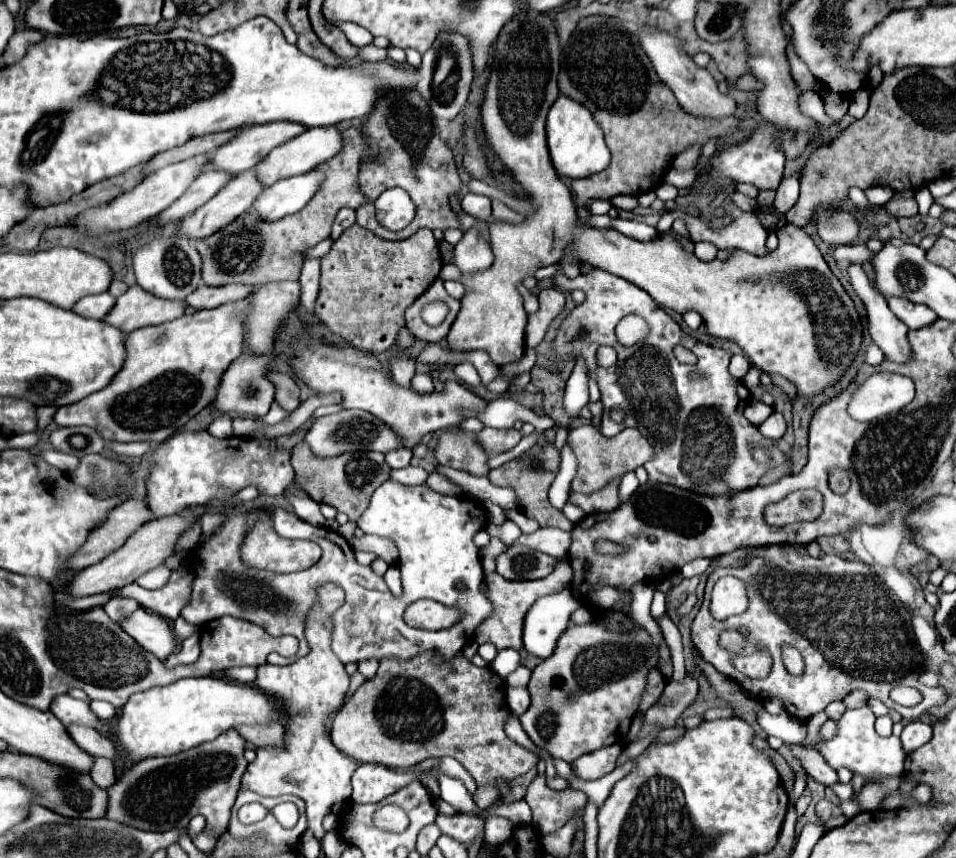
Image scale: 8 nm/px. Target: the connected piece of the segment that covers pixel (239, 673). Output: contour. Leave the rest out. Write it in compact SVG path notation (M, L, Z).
M246 666L239 668L230 668L223 672L224 677L235 680L243 684L251 684L256 678L257 667Z

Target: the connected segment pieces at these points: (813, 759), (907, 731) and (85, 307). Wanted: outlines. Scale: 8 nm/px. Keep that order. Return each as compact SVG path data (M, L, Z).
M792 746L792 754L794 754L794 758L798 758L802 768L806 770L806 774L812 776L816 782L822 782L824 786L838 782L836 772L824 762L824 758L820 754L816 754L816 750L808 750L804 746Z
M912 720L908 726L904 726L902 736L900 736L902 748L904 748L906 754L910 754L916 748L920 748L922 744L930 742L930 738L932 738L932 726L924 724L920 720Z
M108 292L96 294L96 296L86 296L82 298L72 310L76 314L82 314L86 318L96 318L96 320L104 320L106 314L112 310L112 306L116 304L116 298Z

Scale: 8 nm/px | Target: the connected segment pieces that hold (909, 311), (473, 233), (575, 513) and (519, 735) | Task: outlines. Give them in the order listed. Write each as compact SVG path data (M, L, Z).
M890 296L886 300L888 300L890 310L912 330L916 330L920 326L930 326L938 318L934 314L934 310L930 310L924 304L916 304L916 302L910 302L906 298L894 298L894 296Z
M474 228L466 230L464 238L454 248L454 264L464 274L486 270L492 264L492 260L494 260L494 256L492 256L488 242Z
M568 502L568 504L566 504L562 510L564 510L566 518L568 518L570 522L574 522L574 524L578 524L578 522L580 522L580 520L586 516L586 512L584 512L580 506L574 506L572 502Z
M510 712L509 714L509 719L505 724L504 730L510 739L514 740L516 743L524 746L525 748L531 750L541 759L539 749L535 746L535 744L530 740L528 735L524 732L519 718L512 712Z

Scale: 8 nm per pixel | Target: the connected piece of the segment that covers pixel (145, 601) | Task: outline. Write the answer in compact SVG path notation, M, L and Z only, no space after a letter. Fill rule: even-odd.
M180 566L178 570L172 572L170 580L166 586L156 588L156 590L146 590L140 588L136 582L128 584L124 588L118 588L110 592L110 596L124 596L124 598L134 598L142 608L160 614L168 620L176 620L182 612L182 606L190 600L190 590L192 590L194 574L192 570Z

